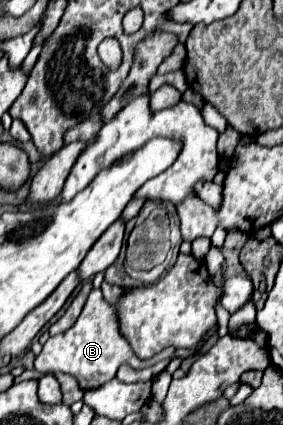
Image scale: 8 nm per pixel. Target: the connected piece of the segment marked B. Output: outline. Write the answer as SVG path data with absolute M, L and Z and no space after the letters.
M96 288L90 292L76 324L70 330L48 338L42 352L36 356L34 368L42 374L66 372L78 380L82 390L94 390L104 382L112 380L116 376L116 370L122 364L128 364L138 370L138 368L152 366L160 360L170 360L172 356L174 356L172 348L166 348L164 352L152 356L150 360L140 360L138 356L134 356L134 352L130 350L130 344L120 336L120 332L116 332L116 312L112 312L112 306L102 298L102 290Z

